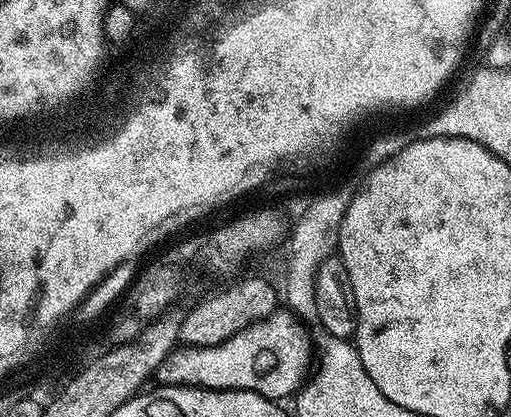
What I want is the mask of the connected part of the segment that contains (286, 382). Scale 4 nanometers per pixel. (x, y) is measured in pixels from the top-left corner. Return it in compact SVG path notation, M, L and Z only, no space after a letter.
M278 309L263 321L240 331L235 337L214 347L178 346L163 361L155 379L162 387L206 387L212 391L250 391L274 401L285 401L285 398L296 396L302 383L311 371L311 341L307 333L297 325L299 319L288 309Z

